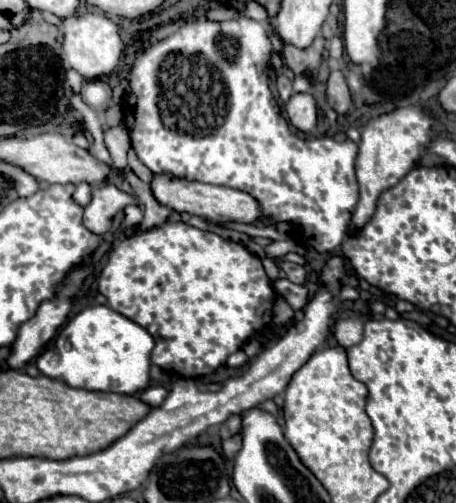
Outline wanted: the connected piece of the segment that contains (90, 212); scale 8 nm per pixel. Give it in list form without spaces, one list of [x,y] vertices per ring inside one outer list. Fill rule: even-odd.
[[[114,184],[94,188],[92,202],[84,208],[84,226],[90,232],[96,232],[98,236],[102,236],[104,232],[110,230],[112,218],[128,204],[134,204],[134,198],[120,192]]]

